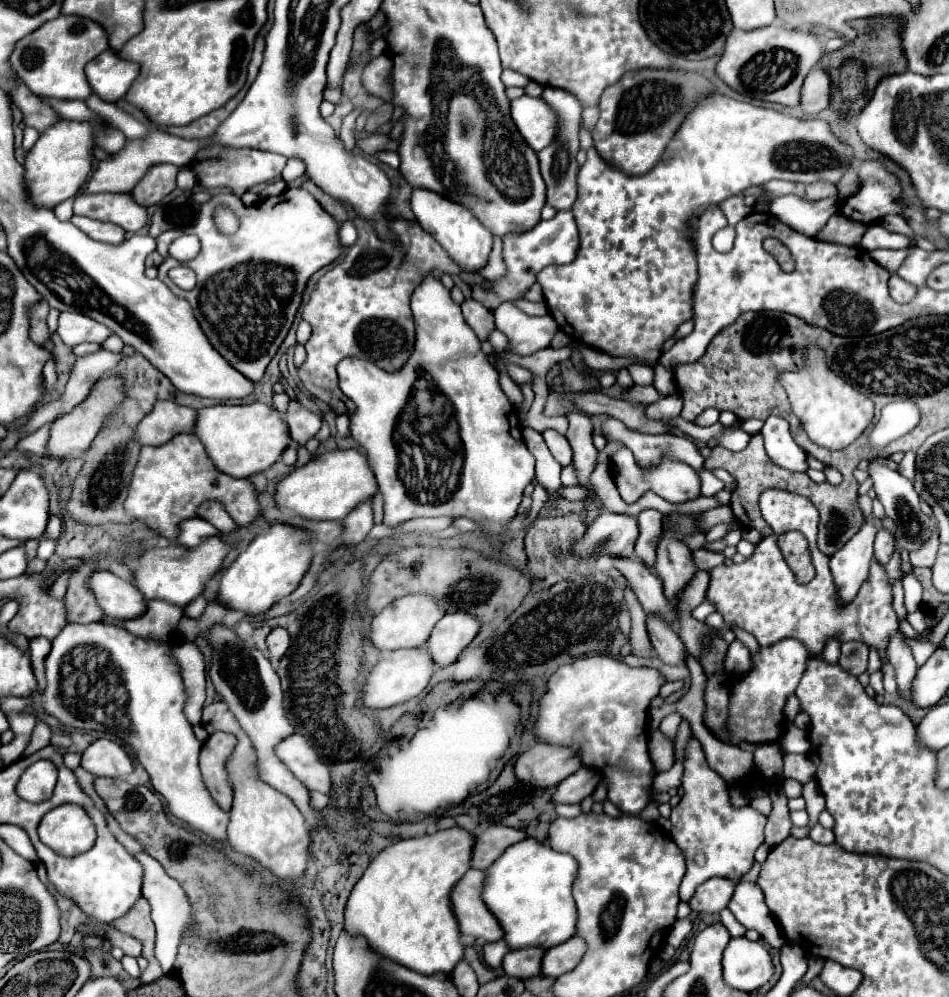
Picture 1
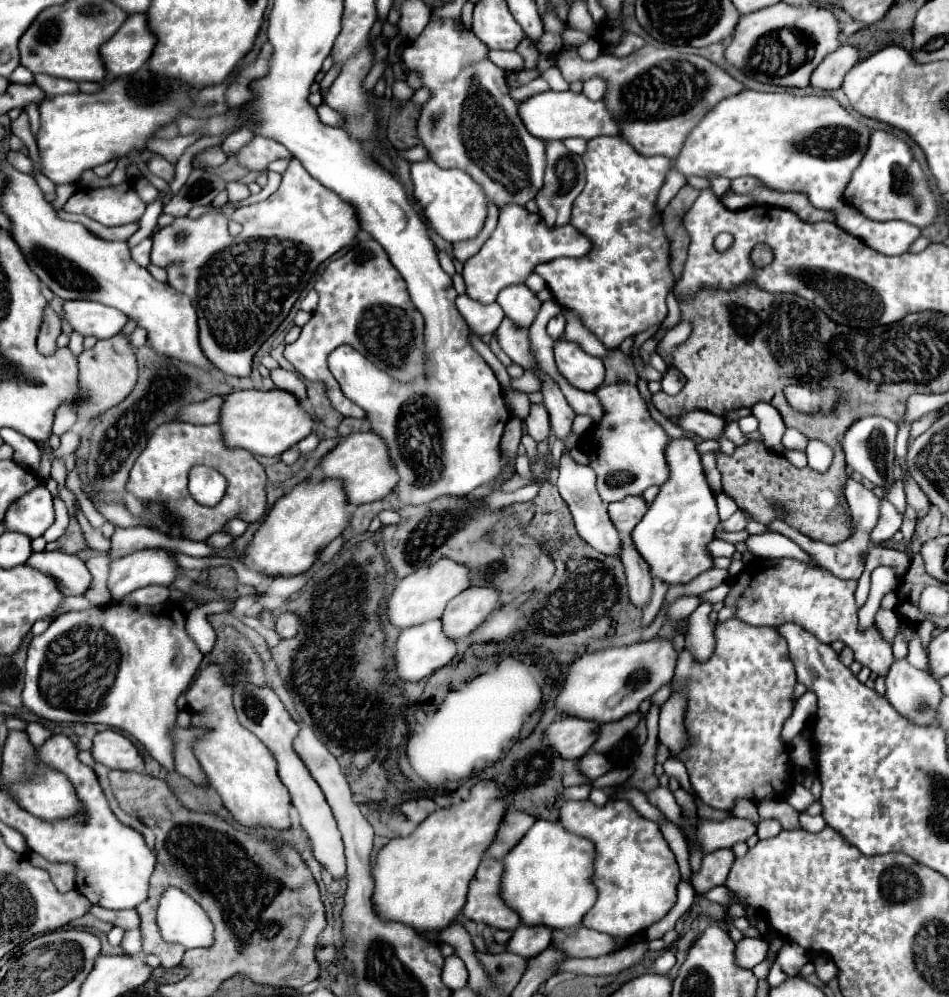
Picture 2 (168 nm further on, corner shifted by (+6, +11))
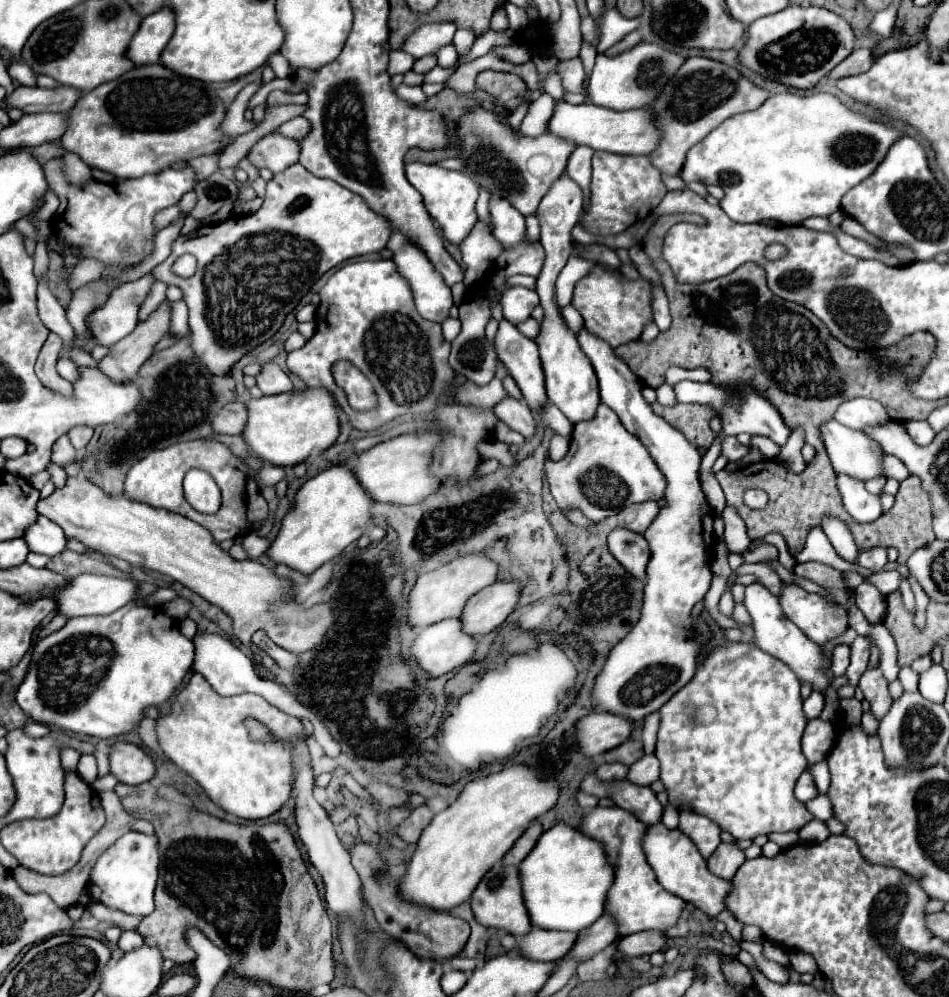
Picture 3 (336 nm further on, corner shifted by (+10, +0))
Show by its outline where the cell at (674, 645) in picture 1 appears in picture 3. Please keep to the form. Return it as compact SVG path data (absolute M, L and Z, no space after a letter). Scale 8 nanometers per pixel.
M616 528L608 534L608 548L610 554L626 568L626 572L630 572L638 580L644 580L650 550L642 534Z

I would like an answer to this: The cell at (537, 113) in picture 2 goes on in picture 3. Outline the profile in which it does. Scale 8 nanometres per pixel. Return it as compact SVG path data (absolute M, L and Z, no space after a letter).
M562 100L554 106L554 114L548 120L546 132L562 140L574 140L574 144L590 146L594 150L606 150L614 154L646 154L646 152L652 152L654 146L658 144L658 130L654 122L656 118L648 110L616 112L616 110L594 106L588 102L574 106Z

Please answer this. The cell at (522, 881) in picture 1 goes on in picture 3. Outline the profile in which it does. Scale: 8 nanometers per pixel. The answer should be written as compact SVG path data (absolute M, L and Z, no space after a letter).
M556 824L542 832L532 852L520 862L518 878L532 926L576 934L602 916L614 870L604 858L602 844L584 836L578 828Z

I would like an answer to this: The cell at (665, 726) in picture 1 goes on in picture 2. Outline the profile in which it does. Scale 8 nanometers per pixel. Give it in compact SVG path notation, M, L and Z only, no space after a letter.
M666 759L666 763L664 763L664 773L666 773L668 777L674 777L686 793L694 795L694 789L692 789L692 785L690 785L690 781L688 781L686 767L684 767L680 761L676 761L676 759Z

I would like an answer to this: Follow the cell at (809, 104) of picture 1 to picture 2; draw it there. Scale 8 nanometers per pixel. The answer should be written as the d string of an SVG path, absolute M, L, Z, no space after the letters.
M848 43L842 45L836 53L826 57L822 65L818 65L818 69L812 75L812 87L822 91L838 89L842 85L844 75L858 63L858 57L860 57L860 51L854 45L848 45Z

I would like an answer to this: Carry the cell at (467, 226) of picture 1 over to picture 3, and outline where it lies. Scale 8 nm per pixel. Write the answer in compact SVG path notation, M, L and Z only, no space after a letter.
M422 162L406 164L406 178L422 194L424 208L432 216L432 220L438 222L444 238L452 244L460 244L478 222L474 210L474 204L478 200L478 184L464 172L444 170L436 164L422 164Z

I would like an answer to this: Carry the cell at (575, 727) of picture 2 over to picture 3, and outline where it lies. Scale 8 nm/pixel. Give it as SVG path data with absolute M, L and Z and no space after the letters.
M590 712L574 724L576 742L584 756L600 756L622 744L632 730L632 722L606 712Z

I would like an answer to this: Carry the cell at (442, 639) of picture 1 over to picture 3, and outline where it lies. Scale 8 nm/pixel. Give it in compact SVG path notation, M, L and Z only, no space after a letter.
M494 582L486 586L466 602L460 616L462 630L474 638L496 630L512 614L518 596L520 586L516 582Z

